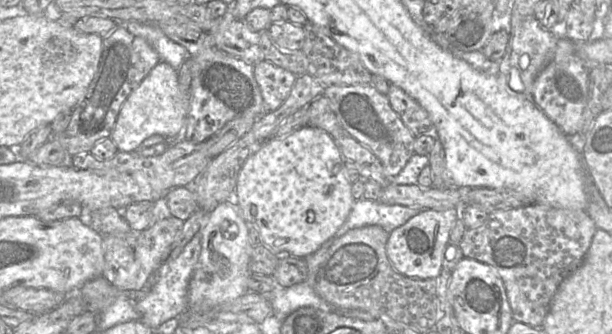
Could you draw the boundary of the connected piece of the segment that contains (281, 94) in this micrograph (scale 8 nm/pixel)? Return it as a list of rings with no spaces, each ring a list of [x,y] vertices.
[[[262,60],[254,65],[254,78],[261,91],[265,112],[273,112],[288,98],[297,76]]]

